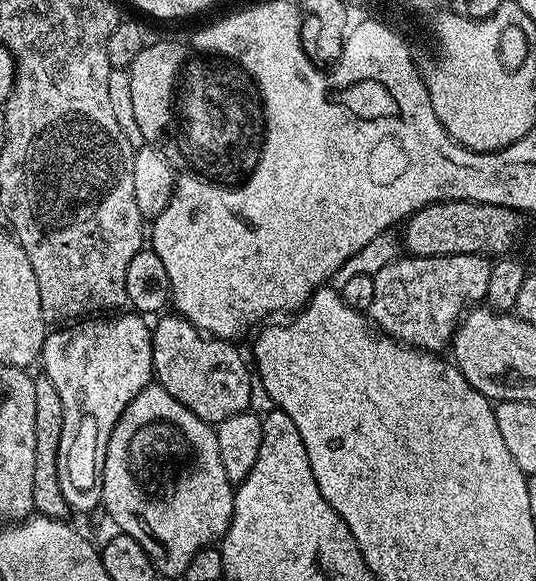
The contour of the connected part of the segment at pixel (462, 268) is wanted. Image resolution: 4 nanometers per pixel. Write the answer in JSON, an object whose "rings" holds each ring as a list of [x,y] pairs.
{"rings":[[[445,254],[439,258],[395,257],[385,266],[377,267],[372,275],[374,287],[368,309],[369,321],[385,337],[401,342],[404,346],[410,346],[413,350],[442,352],[445,346],[447,349],[451,345],[464,311],[485,299],[490,267],[491,263],[480,254]]]}

